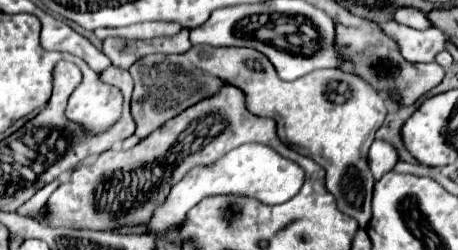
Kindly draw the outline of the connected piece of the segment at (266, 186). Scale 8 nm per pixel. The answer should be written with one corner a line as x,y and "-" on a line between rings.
244,144
224,154
212,166
192,168
184,176
184,180
180,180
172,188
168,200
160,208
156,208
146,230
152,234
160,234
170,226
180,224
192,206
196,206
202,198
212,194
242,194
242,196
252,196
264,204
282,204
290,200
294,194
298,194
302,184
304,184
304,170
298,164
286,160
266,144

